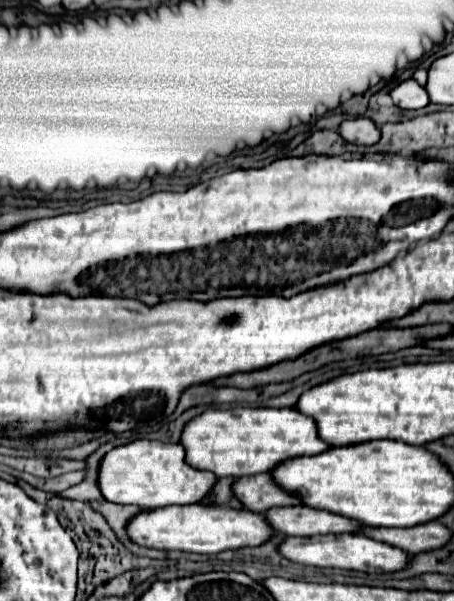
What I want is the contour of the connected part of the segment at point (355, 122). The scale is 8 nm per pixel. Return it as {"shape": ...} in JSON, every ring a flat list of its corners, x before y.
{"shape":[[367,117,347,119,341,123,341,135,355,145,375,145,379,141,379,127]]}

